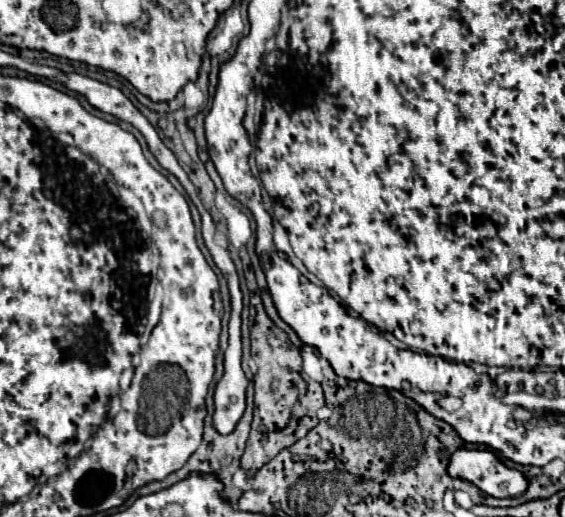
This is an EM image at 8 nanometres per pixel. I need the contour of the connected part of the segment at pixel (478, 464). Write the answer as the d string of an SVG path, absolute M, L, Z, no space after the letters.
M457 449L449 457L447 473L453 479L465 479L491 497L517 497L527 489L527 479L505 467L491 451Z

